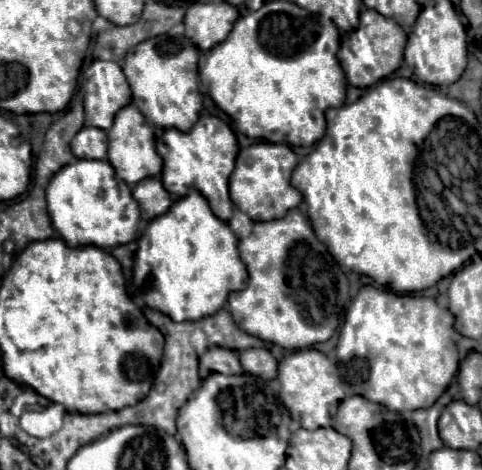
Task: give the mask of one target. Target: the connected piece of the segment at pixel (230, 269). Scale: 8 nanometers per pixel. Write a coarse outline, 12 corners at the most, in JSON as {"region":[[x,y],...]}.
{"region":[[199,192],[153,218],[133,286],[175,322],[247,286]]}

